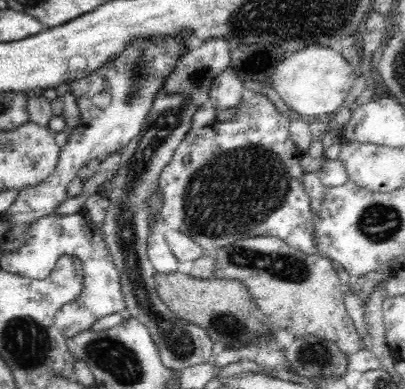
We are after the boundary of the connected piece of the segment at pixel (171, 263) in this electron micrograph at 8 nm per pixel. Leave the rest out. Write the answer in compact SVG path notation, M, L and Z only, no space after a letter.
M158 190L154 194L154 198L150 200L151 209L155 212L155 223L151 229L151 236L148 238L148 249L147 254L153 268L160 273L160 275L168 275L169 273L178 272L177 269L180 267L178 259L172 253L172 250L167 244L167 239L161 228L163 223L161 210L161 191Z

